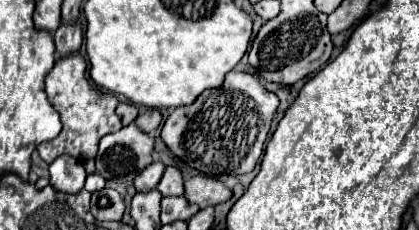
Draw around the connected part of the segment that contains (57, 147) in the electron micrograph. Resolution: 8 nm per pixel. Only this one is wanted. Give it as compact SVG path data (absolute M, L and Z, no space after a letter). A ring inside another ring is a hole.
M70 54L68 58L62 58L54 64L54 68L46 76L46 96L62 118L62 132L54 140L38 144L36 150L44 162L52 162L62 154L68 154L78 162L86 162L96 156L102 136L118 132L122 128L122 122L114 112L118 98L108 90L94 88L86 80L86 62L80 54Z

